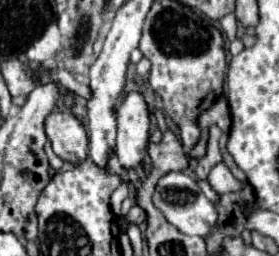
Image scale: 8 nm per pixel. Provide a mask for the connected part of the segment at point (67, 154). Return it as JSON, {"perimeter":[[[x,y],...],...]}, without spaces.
{"perimeter":[[[52,112],[46,124],[48,140],[54,152],[70,164],[80,164],[88,158],[88,136],[80,120],[70,112]]]}

